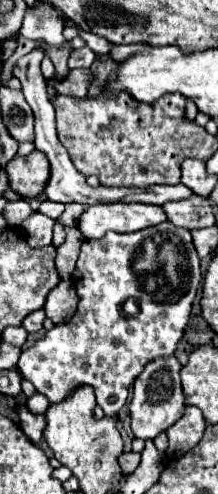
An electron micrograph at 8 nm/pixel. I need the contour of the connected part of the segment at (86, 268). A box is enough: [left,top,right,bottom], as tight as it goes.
[18,220,202,418]

